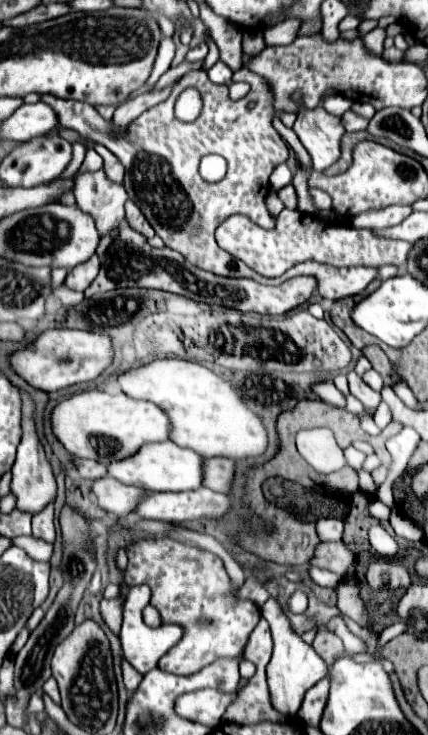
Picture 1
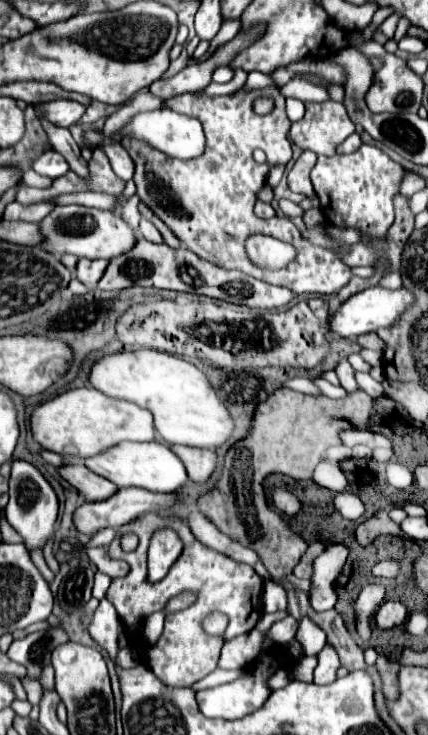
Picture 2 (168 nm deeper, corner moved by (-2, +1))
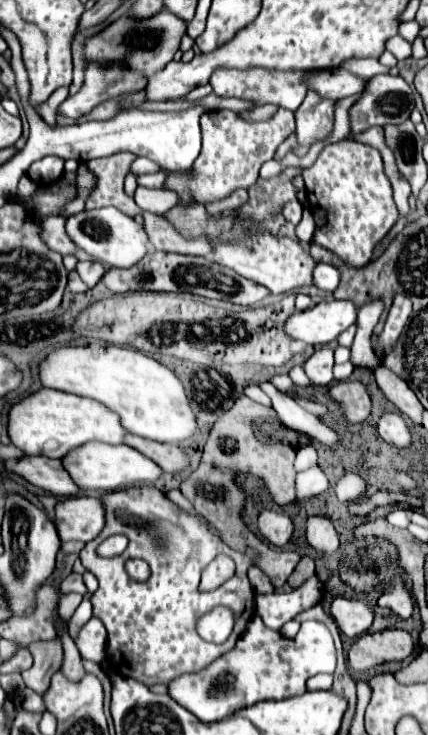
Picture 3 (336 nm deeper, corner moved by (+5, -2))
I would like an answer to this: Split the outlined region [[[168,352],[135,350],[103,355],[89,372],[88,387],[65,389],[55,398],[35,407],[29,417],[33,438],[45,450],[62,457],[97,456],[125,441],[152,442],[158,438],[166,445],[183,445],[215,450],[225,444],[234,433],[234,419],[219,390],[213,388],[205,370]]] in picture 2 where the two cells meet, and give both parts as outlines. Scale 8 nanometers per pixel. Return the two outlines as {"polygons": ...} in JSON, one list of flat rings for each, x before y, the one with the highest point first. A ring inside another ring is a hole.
{"polygons":[[[135,350,103,355,89,372,90,387,111,398,120,398,148,408,159,440,166,445,183,445,215,450,234,433,234,419,219,390,213,388,205,370,168,352]],[[94,387,65,389,55,398,35,407,29,417,33,438,45,450,62,457,81,457,83,460,97,456,125,441,152,442,158,439,154,419,148,408,134,402,111,398]]]}

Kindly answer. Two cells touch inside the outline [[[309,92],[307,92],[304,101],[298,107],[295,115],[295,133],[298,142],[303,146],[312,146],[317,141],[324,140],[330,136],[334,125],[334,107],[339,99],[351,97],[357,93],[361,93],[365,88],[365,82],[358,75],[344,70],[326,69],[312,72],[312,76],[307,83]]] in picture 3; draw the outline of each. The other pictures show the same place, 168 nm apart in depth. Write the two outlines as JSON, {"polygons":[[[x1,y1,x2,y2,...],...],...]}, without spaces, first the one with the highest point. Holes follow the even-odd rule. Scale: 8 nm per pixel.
{"polygons":[[[326,69,312,72,312,76,307,83,309,90,319,93,320,96,335,100,351,97,361,93,365,88,365,82,358,75,344,70]],[[309,90,295,115,295,133,298,142,303,146,312,146,317,141,330,136,334,125,335,100,320,96]]]}

